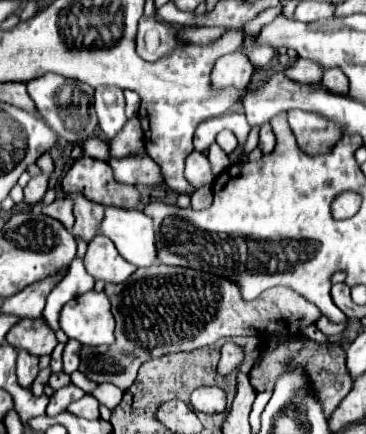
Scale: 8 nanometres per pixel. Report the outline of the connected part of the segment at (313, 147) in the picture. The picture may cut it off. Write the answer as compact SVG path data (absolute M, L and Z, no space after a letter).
M302 110L288 112L290 128L298 140L298 146L308 154L326 152L342 136L338 126L322 118L320 114L310 114Z

